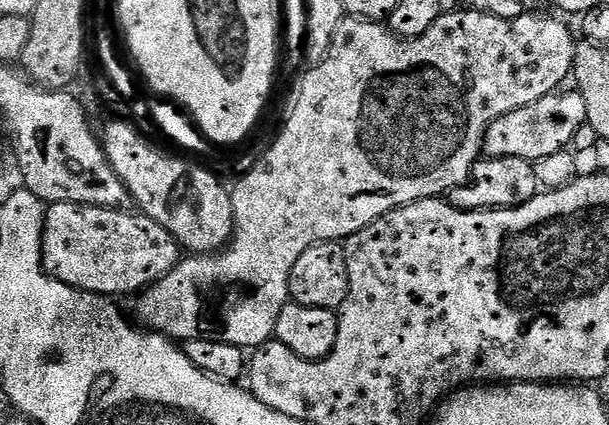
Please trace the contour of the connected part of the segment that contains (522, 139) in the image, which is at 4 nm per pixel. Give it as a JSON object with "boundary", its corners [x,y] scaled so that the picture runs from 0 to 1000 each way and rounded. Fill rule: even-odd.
{"boundary":[[[911,216],[814,280],[795,320],[793,365],[800,372],[857,372],[862,381],[883,384],[893,369],[928,355],[941,336],[946,301],[964,294],[964,282],[954,221],[923,219]]]}

